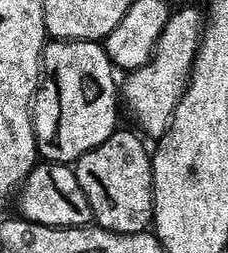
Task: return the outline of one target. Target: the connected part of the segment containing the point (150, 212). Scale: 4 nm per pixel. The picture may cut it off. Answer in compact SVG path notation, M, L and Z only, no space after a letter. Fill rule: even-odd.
M116 130L105 145L85 153L73 170L80 190L89 197L93 220L102 230L118 235L142 235L152 226L155 217L151 155L137 136L123 130Z

